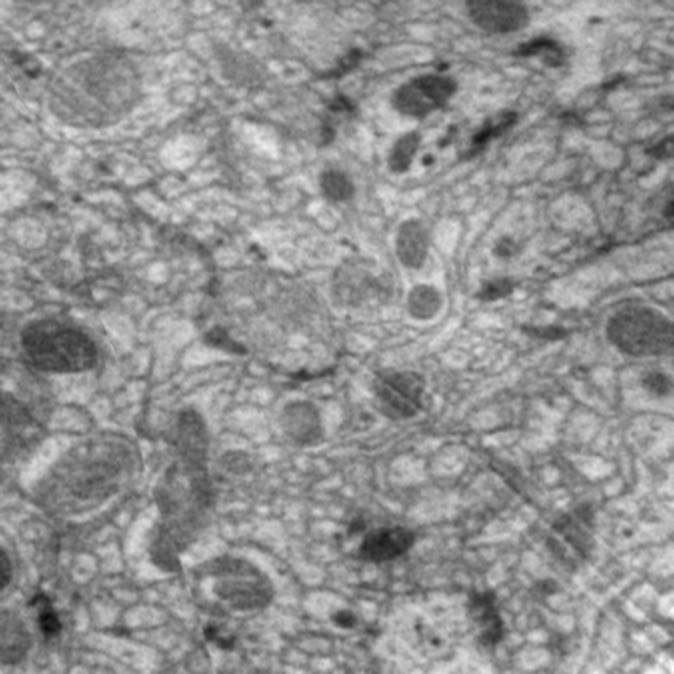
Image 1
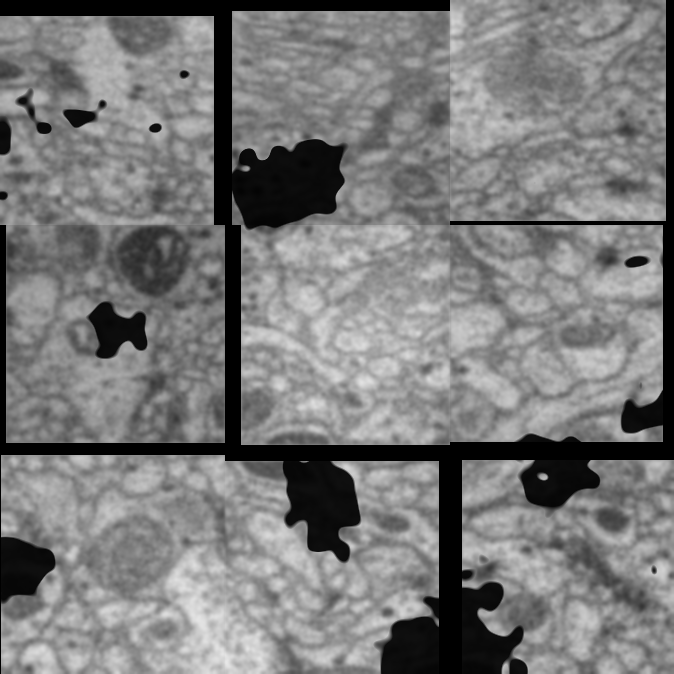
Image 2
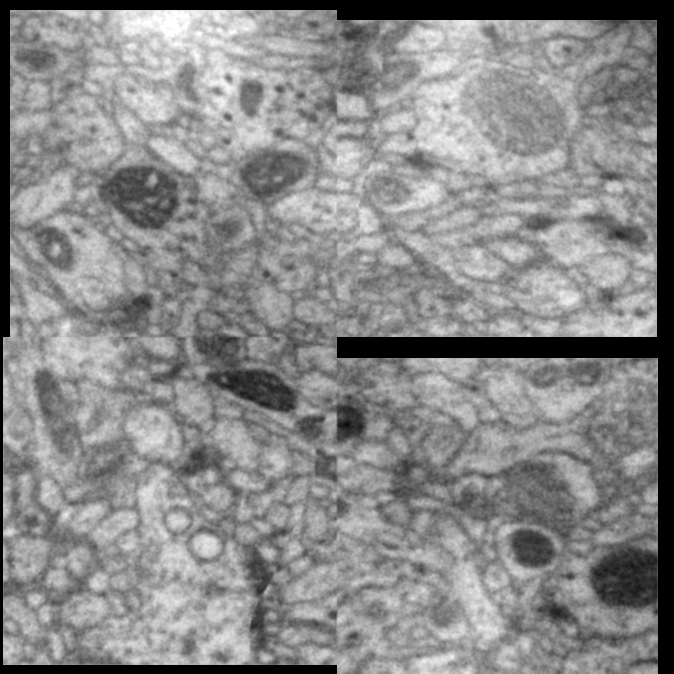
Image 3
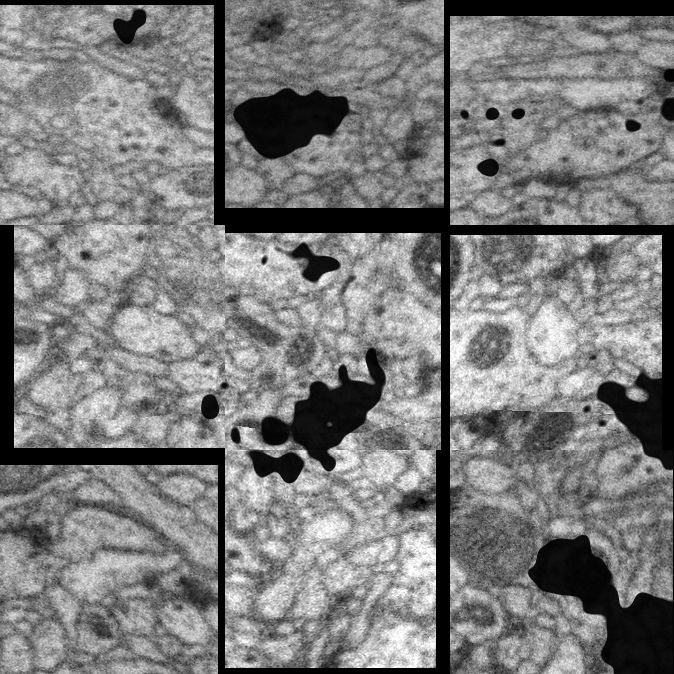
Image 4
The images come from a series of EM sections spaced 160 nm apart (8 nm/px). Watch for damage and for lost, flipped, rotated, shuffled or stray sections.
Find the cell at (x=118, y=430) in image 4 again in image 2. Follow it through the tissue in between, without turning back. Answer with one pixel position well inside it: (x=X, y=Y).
(x=476, y=373)

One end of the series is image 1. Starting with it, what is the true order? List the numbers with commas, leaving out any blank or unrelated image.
1, 3, 2, 4

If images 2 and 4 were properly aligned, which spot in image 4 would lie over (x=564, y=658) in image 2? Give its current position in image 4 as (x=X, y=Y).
(x=61, y=659)

